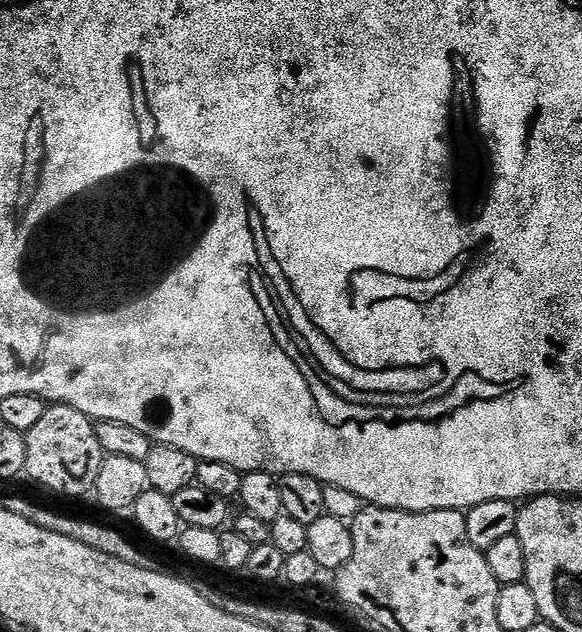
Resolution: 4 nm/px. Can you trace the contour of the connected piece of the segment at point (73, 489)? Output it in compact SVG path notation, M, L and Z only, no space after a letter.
M55 403L46 406L43 418L30 431L25 432L27 441L27 465L25 475L33 478L41 487L54 491L57 495L66 495L69 499L77 499L80 495L90 494L95 485L95 477L99 477L99 465L103 465L106 453L99 445L97 428L94 420L89 419L79 409L66 403Z

